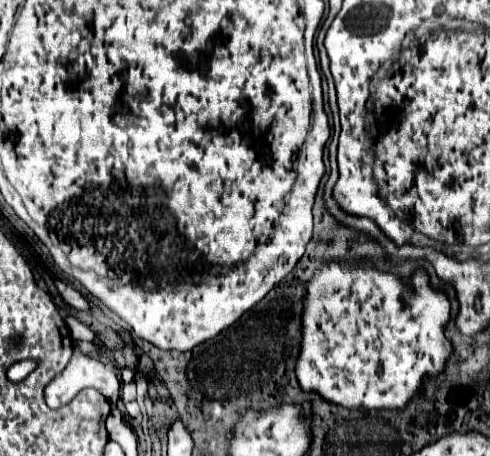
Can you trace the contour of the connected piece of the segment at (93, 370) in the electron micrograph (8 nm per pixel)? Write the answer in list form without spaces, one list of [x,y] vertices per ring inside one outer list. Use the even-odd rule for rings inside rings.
[[[75,349],[75,355],[65,371],[45,387],[45,401],[51,409],[57,409],[69,403],[85,387],[93,387],[105,397],[111,397],[119,391],[119,379],[111,365],[105,365],[99,357],[89,357]]]

